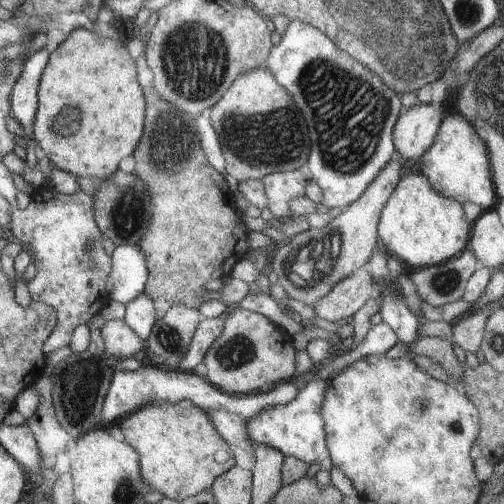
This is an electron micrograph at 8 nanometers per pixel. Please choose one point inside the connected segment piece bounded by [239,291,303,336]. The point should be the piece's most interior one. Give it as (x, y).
(262, 303)

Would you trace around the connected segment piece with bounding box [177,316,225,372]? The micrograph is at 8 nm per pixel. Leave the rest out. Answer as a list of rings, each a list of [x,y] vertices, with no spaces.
[[[224,316],[213,319],[203,318],[197,326],[188,352],[184,355],[184,358],[181,359],[177,370],[193,372],[194,367],[203,362],[208,349],[222,334],[224,323]]]

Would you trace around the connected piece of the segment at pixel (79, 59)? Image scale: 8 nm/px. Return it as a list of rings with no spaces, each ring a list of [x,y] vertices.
[[[76,28],[52,53],[39,80],[34,138],[46,158],[57,169],[76,177],[108,179],[114,175],[122,158],[130,156],[142,137],[144,94],[136,80],[136,64],[122,42],[104,38],[84,28]]]

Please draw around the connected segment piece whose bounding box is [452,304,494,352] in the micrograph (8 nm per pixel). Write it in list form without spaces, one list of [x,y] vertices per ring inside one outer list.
[[[488,305],[478,308],[466,314],[466,320],[456,320],[453,328],[453,344],[460,346],[465,351],[470,350],[475,352],[479,345],[479,342],[483,340],[483,334],[485,331],[485,324],[490,313],[494,310]]]

